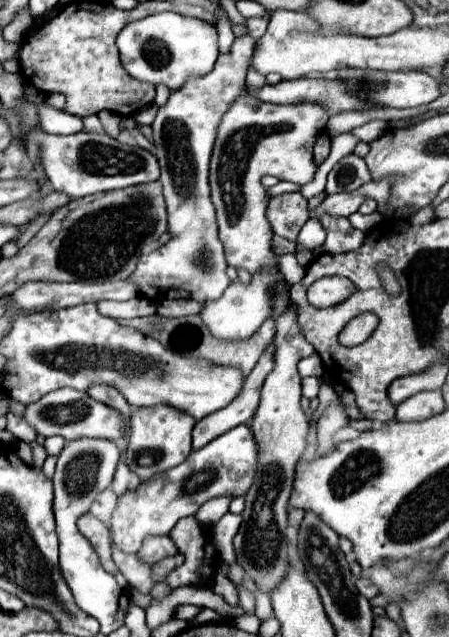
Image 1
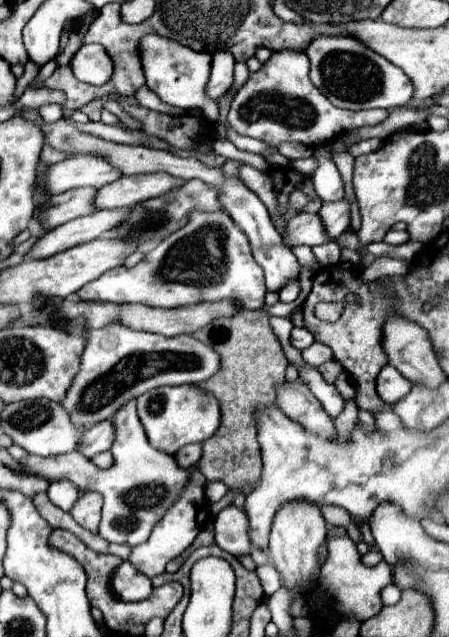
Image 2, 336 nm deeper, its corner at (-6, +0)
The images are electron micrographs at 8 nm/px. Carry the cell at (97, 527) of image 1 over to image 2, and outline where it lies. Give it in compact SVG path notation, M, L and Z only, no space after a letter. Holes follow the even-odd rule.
M85 491L79 495L79 501L75 501L69 513L81 527L89 531L97 531L99 519L101 519L101 505L103 505L103 497L99 493Z

